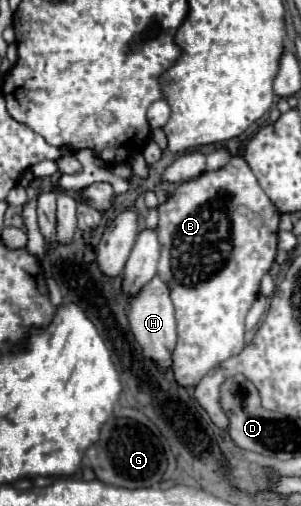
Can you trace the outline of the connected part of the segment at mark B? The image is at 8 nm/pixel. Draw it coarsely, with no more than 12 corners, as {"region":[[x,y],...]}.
{"region":[[241,155],[159,211],[195,387],[245,347],[281,213]]}

